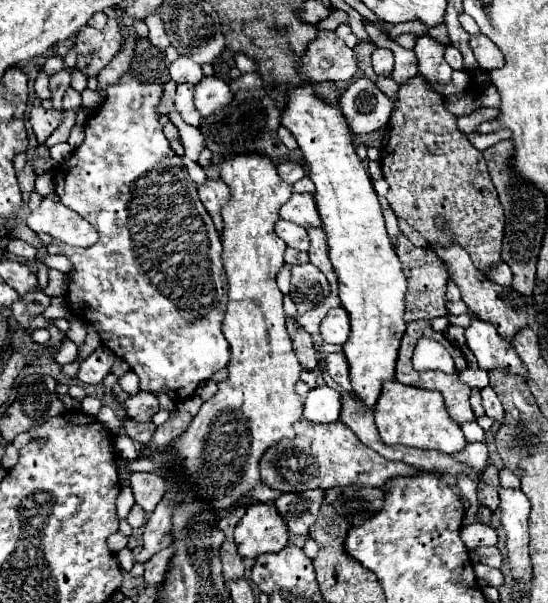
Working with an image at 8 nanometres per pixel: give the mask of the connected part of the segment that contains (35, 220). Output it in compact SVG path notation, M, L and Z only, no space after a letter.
M54 192L44 196L40 208L26 218L26 224L36 234L50 234L70 246L88 248L98 240L98 232L82 216L66 208Z

